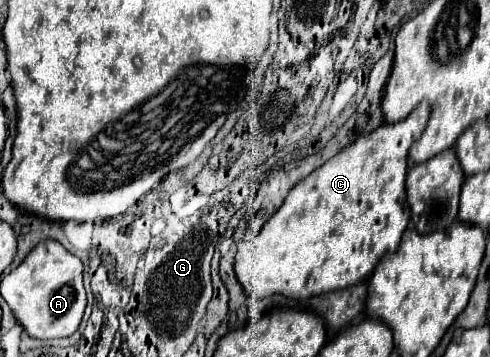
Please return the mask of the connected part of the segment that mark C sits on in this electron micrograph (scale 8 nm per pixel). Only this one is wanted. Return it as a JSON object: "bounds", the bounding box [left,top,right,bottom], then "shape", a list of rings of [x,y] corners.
{"bounds":[235,102,429,300],"shape":[[[421,102],[407,118],[395,122],[395,124],[383,124],[379,126],[377,130],[369,132],[369,134],[361,134],[361,138],[357,138],[353,144],[345,146],[337,156],[333,156],[331,160],[327,160],[321,168],[317,168],[315,172],[311,172],[307,178],[303,178],[291,192],[289,196],[285,198],[285,202],[281,204],[281,208],[265,222],[263,230],[247,240],[243,246],[239,246],[237,254],[235,254],[235,274],[237,274],[237,280],[243,284],[245,288],[245,294],[251,298],[251,300],[259,300],[259,298],[269,298],[273,294],[283,294],[287,298],[299,298],[299,300],[305,300],[305,298],[311,298],[311,296],[319,296],[319,294],[325,294],[325,292],[333,292],[333,290],[341,290],[345,286],[353,286],[357,282],[363,282],[371,276],[375,264],[389,252],[397,250],[399,242],[401,242],[401,234],[407,230],[409,226],[409,204],[405,200],[405,174],[409,170],[409,160],[407,160],[407,152],[411,148],[411,144],[423,134],[425,126],[427,126],[427,120],[429,120],[429,104],[427,102]]]}

